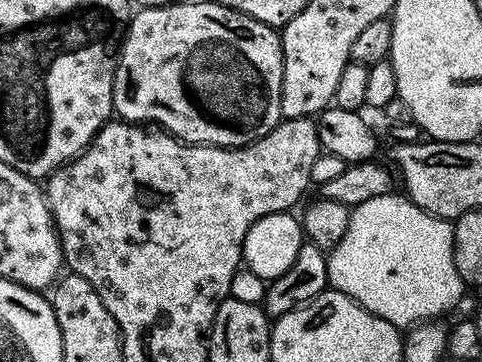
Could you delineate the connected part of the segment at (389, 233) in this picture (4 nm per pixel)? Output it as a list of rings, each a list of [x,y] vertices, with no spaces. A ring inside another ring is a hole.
[[[391,191],[353,206],[348,231],[326,258],[328,282],[370,313],[399,327],[438,319],[462,297],[464,286],[454,262],[454,227],[449,220],[434,217],[413,204],[405,195]]]

